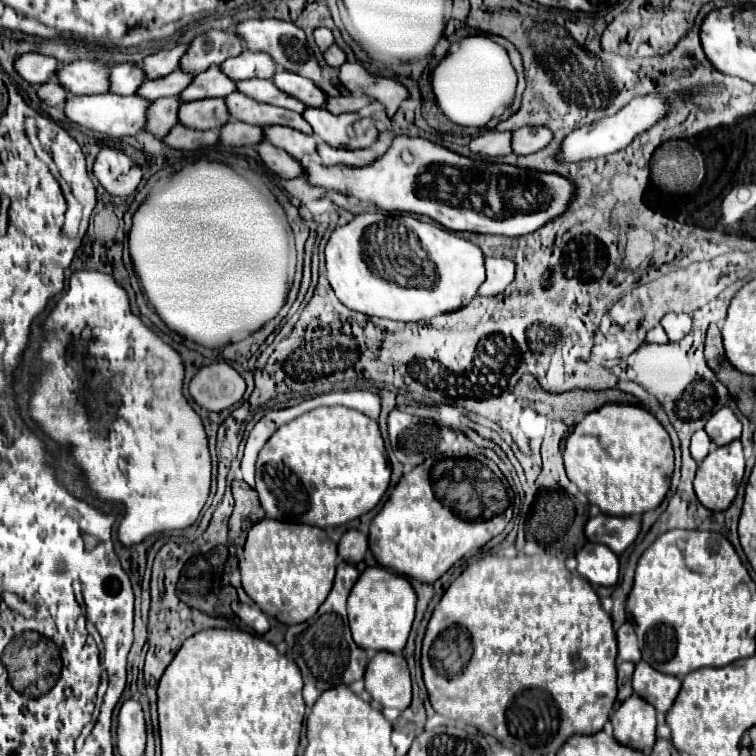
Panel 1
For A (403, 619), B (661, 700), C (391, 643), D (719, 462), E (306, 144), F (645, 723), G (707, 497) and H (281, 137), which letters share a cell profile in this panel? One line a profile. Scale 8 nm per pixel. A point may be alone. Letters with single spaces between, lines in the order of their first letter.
A C
B
D G
E H
F

